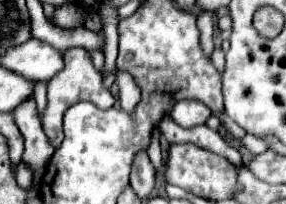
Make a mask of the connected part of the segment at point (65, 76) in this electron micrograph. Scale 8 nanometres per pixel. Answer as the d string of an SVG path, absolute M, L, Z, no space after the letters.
M71 48L63 54L63 70L59 74L55 74L49 84L47 84L47 108L43 112L43 118L41 118L41 124L43 124L43 132L49 140L49 144L57 150L63 142L63 114L67 112L69 106L81 102L81 100L87 100L87 102L93 102L97 108L111 108L115 98L113 94L103 86L103 76L99 70L95 70L93 62L91 62L91 56L87 50L83 48Z

